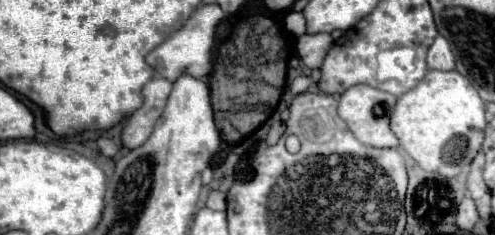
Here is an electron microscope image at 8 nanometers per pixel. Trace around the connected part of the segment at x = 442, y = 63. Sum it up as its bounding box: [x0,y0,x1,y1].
[427,36,455,70]

